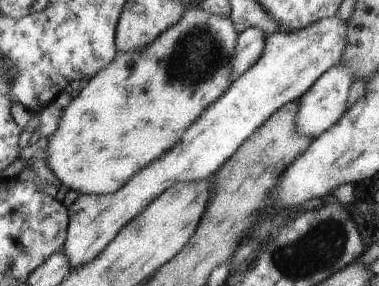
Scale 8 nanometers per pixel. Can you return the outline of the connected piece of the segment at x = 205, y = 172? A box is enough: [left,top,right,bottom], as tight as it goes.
[62,16,349,269]

